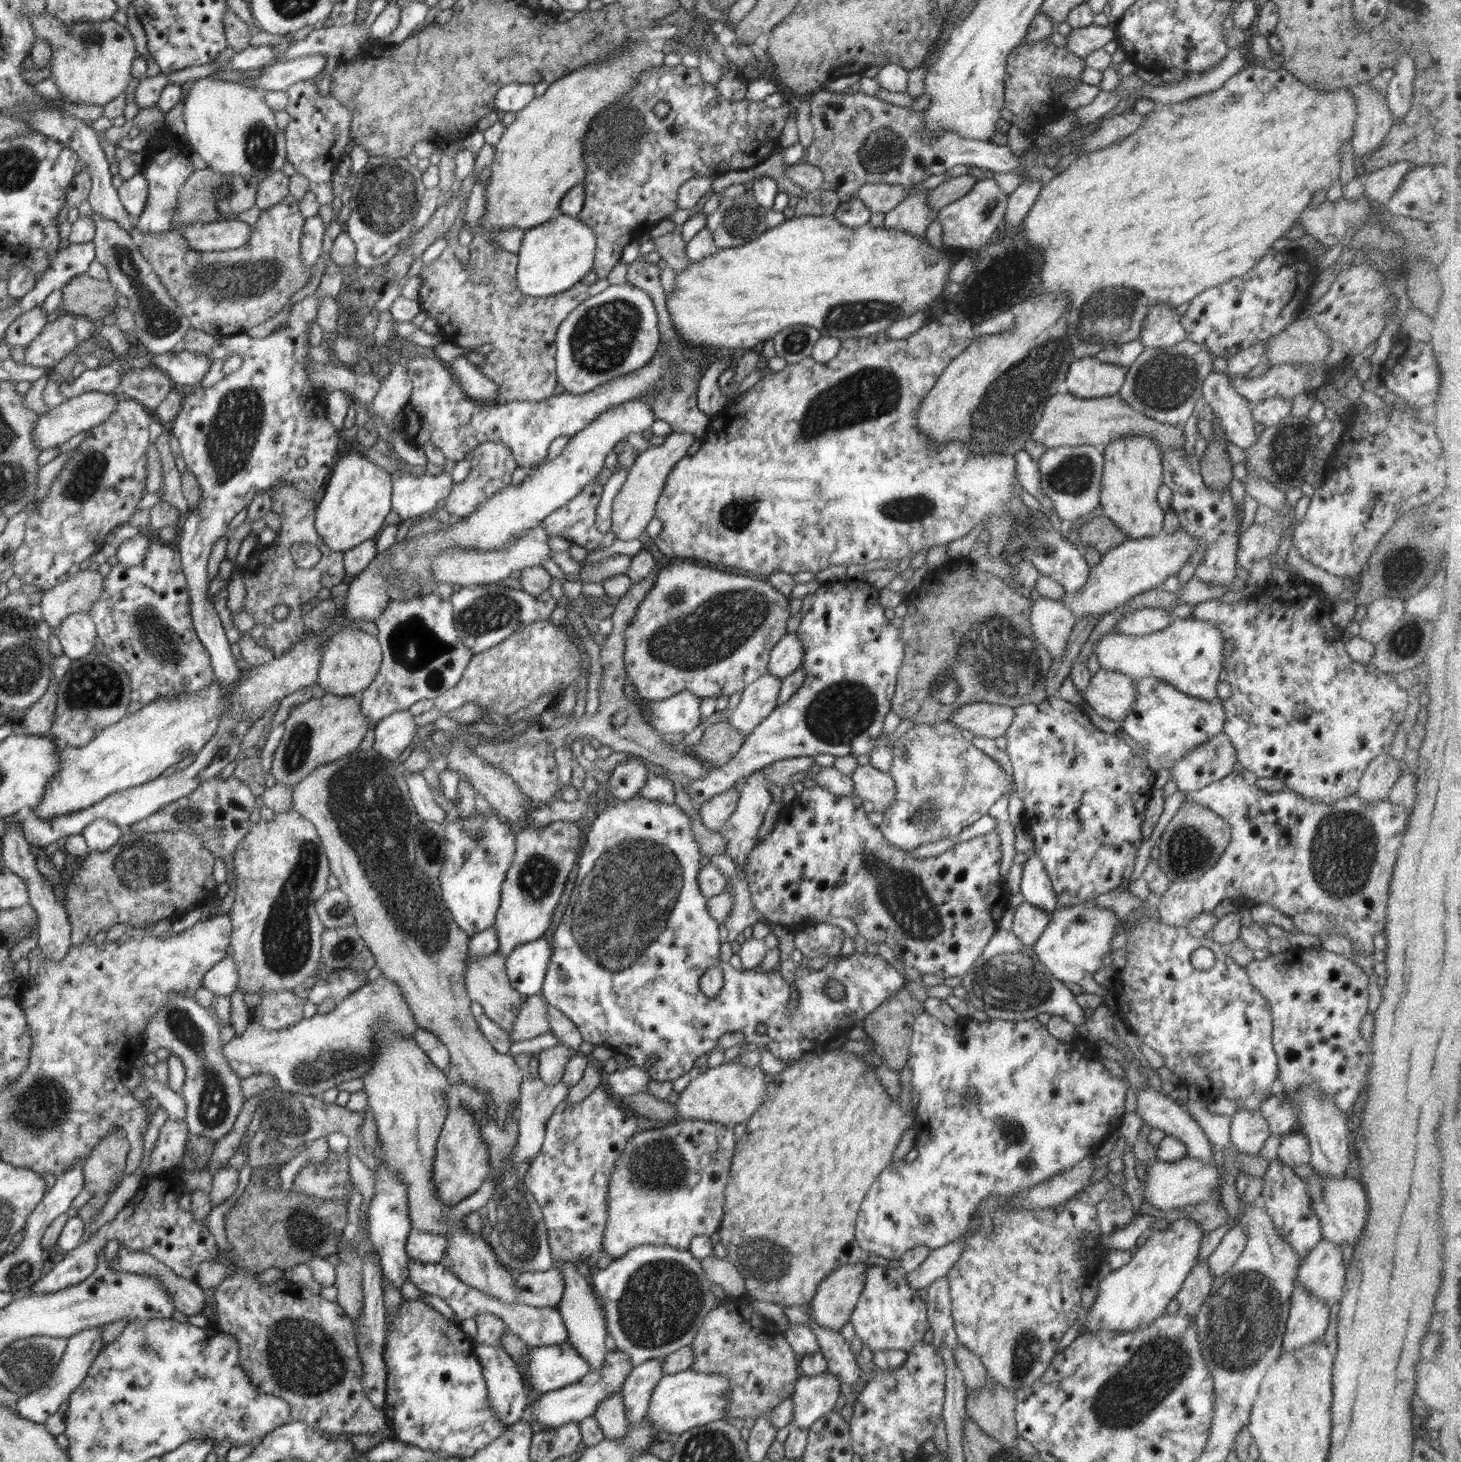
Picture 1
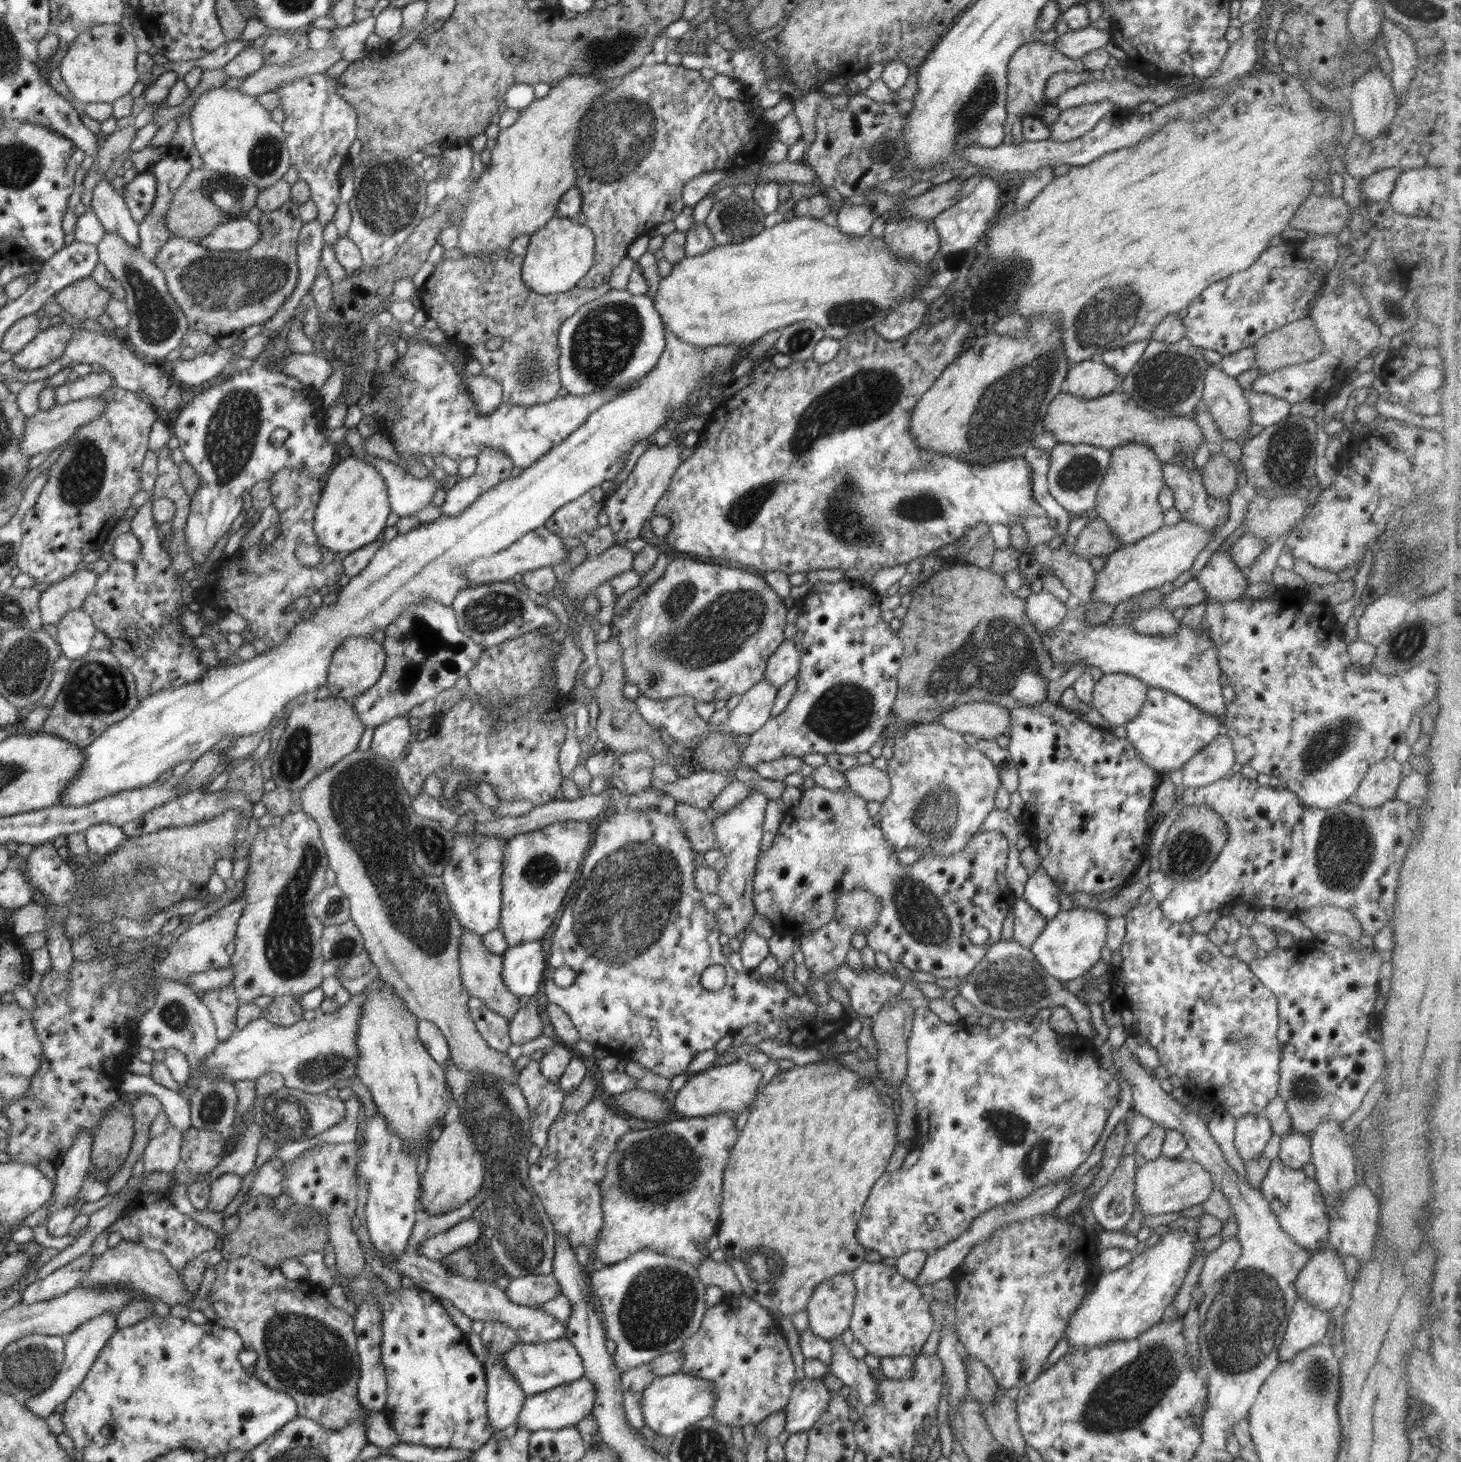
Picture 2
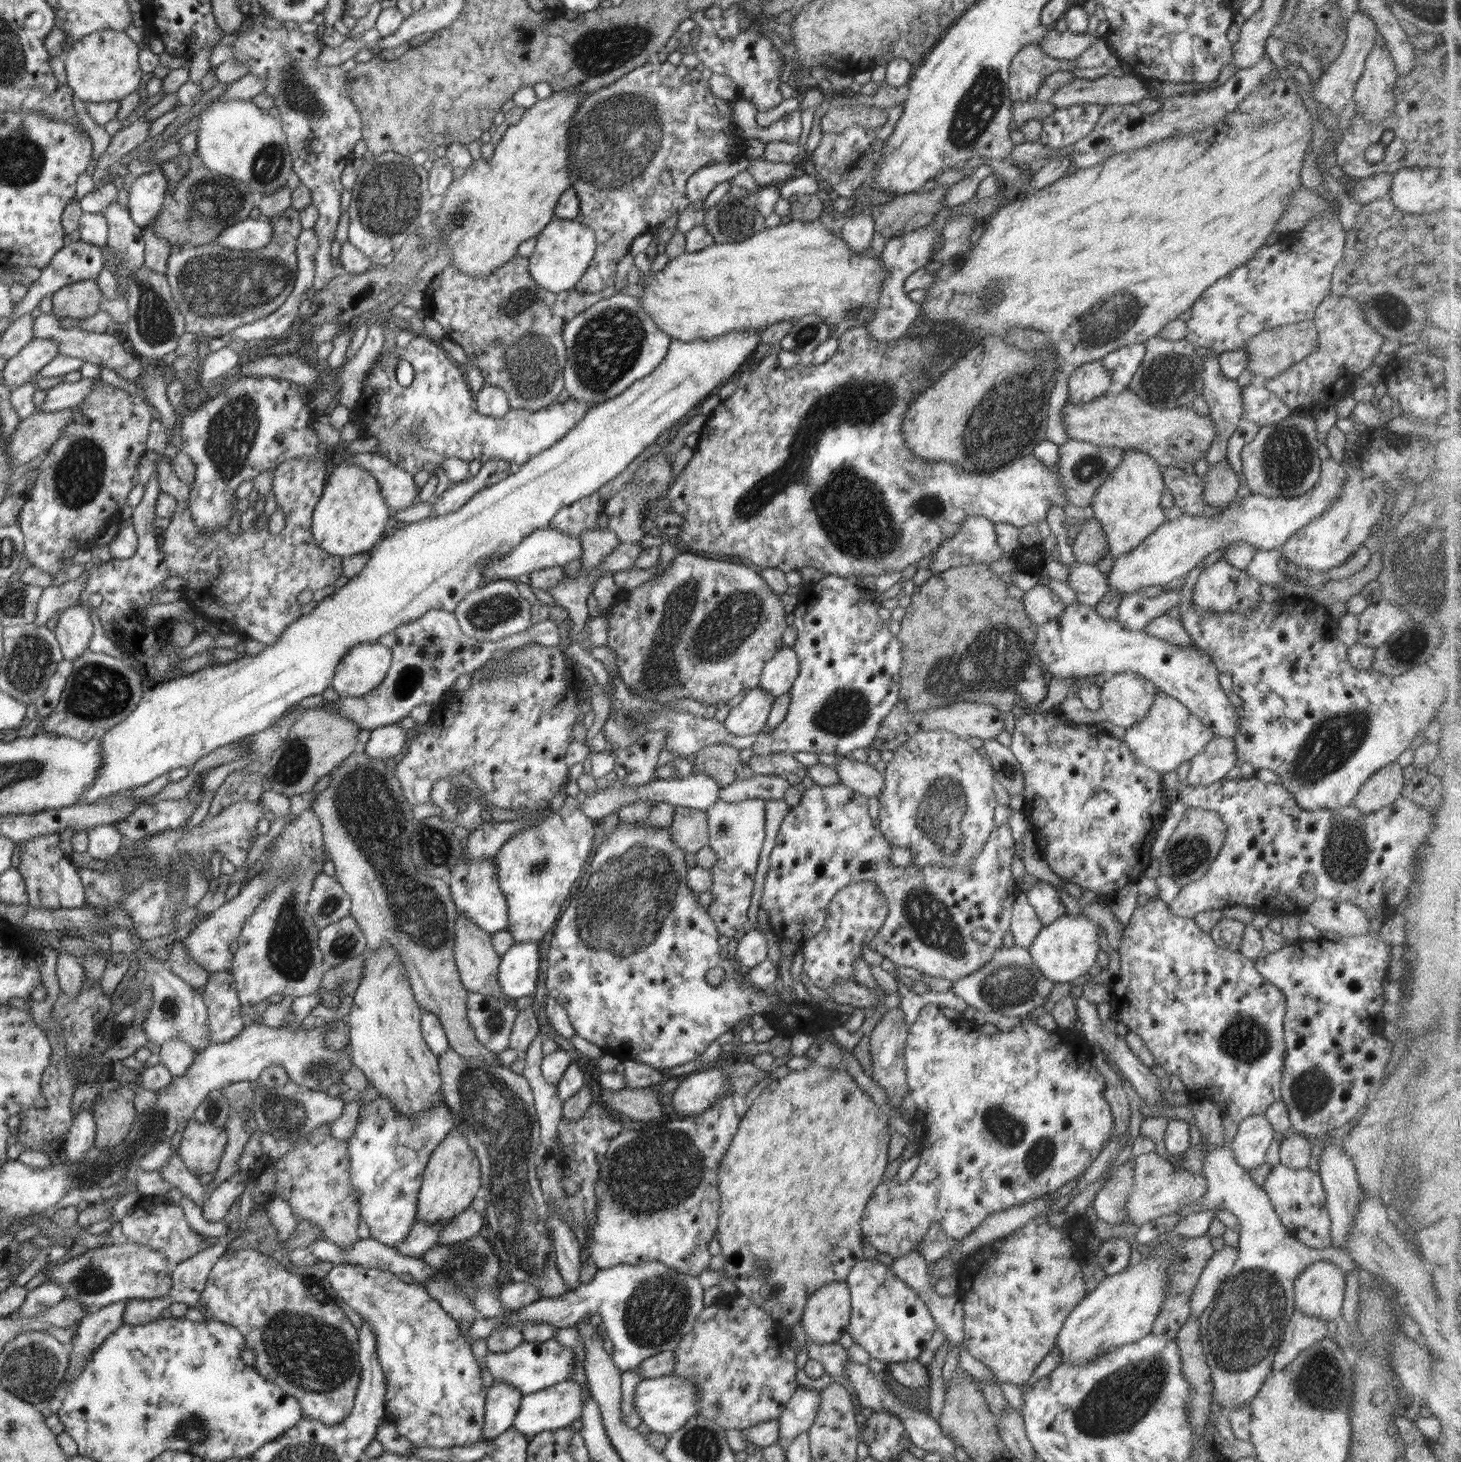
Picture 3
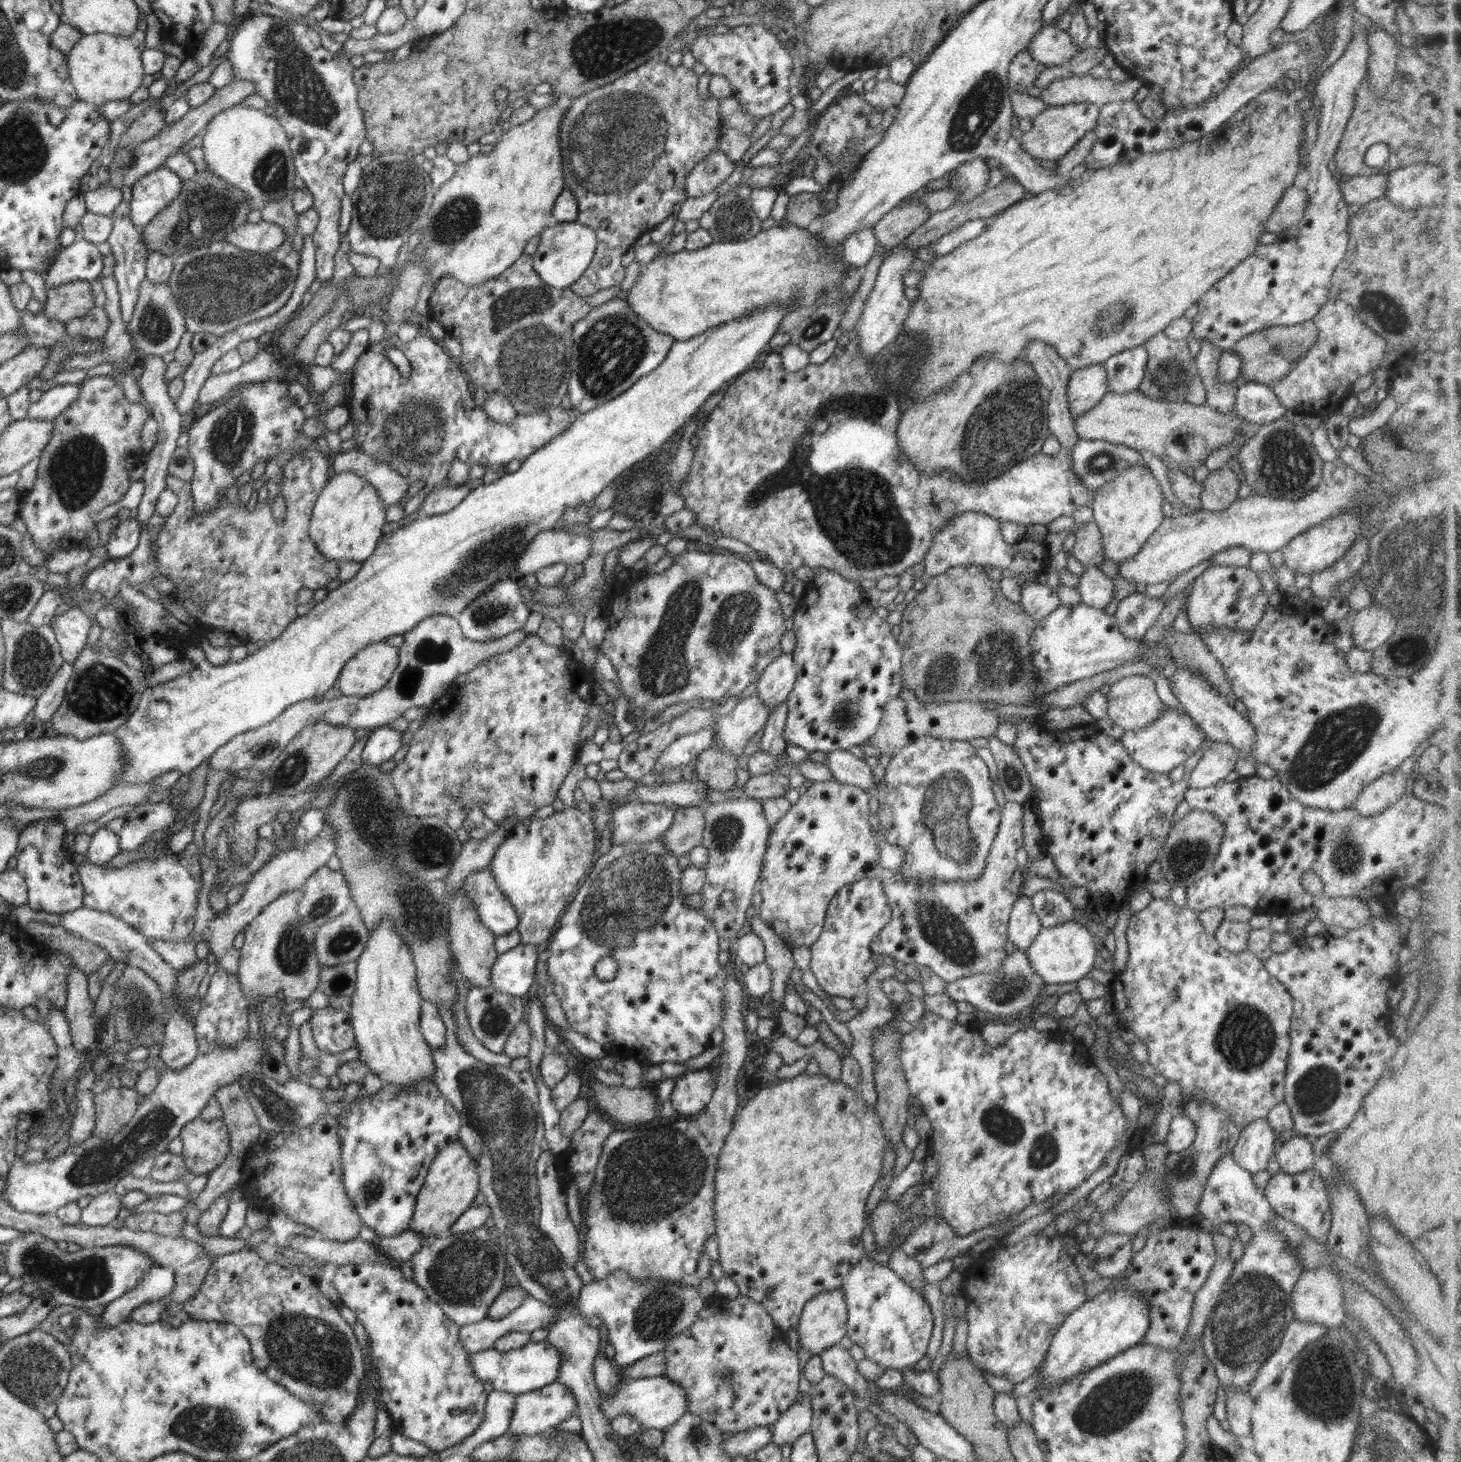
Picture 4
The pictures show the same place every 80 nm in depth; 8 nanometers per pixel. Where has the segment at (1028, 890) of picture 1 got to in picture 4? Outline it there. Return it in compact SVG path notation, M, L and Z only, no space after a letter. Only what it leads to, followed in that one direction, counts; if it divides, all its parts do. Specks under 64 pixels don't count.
M1042 889L1031 897L1034 912L1046 928L1072 921L1075 908L1070 899L1056 890Z

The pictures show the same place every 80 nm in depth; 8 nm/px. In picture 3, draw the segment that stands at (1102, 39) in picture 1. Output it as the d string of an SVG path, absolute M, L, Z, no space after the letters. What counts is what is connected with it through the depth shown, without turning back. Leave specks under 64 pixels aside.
M1048 28L1045 39L1038 45L1044 50L1044 54L1056 60L1074 61L1098 41L1098 36L1090 33L1078 34L1069 29L1064 32L1056 31L1055 28Z

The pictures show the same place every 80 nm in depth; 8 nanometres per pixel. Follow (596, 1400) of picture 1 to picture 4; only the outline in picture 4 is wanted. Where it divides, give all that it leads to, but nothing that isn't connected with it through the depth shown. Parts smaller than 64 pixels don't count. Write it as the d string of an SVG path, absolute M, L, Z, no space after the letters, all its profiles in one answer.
M558 1381L538 1390L515 1395L508 1432L516 1435L545 1434L570 1418L577 1402L567 1386Z

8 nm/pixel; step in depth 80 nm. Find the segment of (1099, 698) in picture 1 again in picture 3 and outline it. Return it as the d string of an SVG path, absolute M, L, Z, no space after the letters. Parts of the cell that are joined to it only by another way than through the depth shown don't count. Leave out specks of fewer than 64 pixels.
M1117 673L1106 677L1104 685L1099 688L1100 714L1116 726L1135 725L1149 711L1158 689L1148 679L1136 673Z

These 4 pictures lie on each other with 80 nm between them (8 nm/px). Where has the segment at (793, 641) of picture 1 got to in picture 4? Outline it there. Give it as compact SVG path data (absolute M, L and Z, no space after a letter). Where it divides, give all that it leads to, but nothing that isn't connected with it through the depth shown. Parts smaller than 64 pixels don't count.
M782 653L777 656L774 662L770 662L762 672L760 679L757 681L756 693L763 700L769 712L778 704L787 700L790 691L793 689L794 682L797 678L796 666L794 666L793 655Z

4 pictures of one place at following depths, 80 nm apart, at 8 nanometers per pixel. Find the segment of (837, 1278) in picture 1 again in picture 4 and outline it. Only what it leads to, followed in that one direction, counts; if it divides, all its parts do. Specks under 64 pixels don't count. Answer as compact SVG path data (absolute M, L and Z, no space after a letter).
M842 1290L824 1292L808 1300L796 1325L799 1344L819 1355L847 1335L848 1307Z

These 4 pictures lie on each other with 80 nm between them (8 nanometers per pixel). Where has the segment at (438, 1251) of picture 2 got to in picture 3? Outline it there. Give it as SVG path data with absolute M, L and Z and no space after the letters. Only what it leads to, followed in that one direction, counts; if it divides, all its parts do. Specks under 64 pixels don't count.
M472 1208L457 1214L440 1232L436 1243L439 1241L441 1244L456 1244L474 1238L484 1226L483 1216Z

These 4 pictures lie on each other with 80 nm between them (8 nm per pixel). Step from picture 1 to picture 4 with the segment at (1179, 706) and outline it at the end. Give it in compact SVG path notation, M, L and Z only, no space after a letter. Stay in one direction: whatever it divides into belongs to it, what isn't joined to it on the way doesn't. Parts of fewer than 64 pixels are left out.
M1165 705L1163 713L1148 726L1135 731L1124 731L1119 739L1127 753L1146 770L1156 773L1169 773L1176 766L1185 763L1195 752L1198 752L1207 736L1195 722L1184 713Z

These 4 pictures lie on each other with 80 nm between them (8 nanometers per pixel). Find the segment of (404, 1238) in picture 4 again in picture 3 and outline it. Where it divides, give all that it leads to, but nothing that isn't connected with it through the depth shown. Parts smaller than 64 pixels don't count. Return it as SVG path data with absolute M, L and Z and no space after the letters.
M416 1220L408 1236L394 1246L394 1250L404 1256L420 1258L435 1246L444 1227L444 1225L428 1224L426 1221Z

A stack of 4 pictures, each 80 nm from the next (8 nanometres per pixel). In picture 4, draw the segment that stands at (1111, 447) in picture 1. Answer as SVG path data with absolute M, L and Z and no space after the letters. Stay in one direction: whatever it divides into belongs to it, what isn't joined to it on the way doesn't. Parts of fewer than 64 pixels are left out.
M1136 465L1124 469L1116 478L1103 484L1093 493L1091 508L1101 533L1104 558L1118 564L1136 558L1136 553L1142 550L1142 546L1163 521L1162 503L1165 498L1158 481L1148 467Z

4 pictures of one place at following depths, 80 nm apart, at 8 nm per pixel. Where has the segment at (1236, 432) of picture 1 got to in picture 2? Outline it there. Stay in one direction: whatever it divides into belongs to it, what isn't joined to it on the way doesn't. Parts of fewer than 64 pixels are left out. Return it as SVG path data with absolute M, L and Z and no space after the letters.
M1209 365L1205 372L1202 403L1211 412L1221 435L1228 440L1243 440L1251 427L1251 410L1246 390L1240 387L1236 378L1228 376L1219 365Z

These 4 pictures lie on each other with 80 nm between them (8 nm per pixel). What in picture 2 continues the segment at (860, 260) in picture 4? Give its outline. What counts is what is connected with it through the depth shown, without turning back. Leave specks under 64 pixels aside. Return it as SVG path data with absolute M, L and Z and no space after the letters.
M868 204L838 205L838 228L849 237L864 236L872 226L875 215Z

